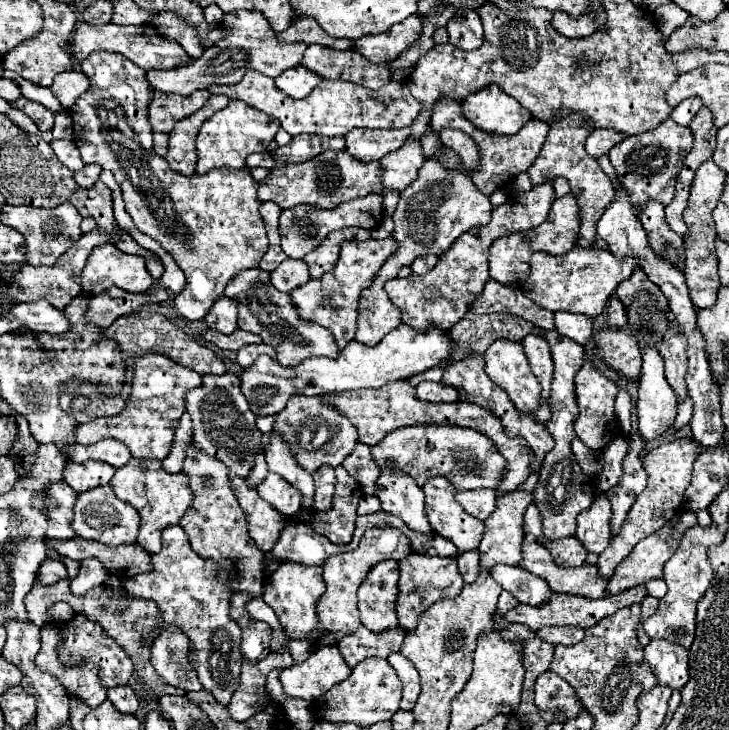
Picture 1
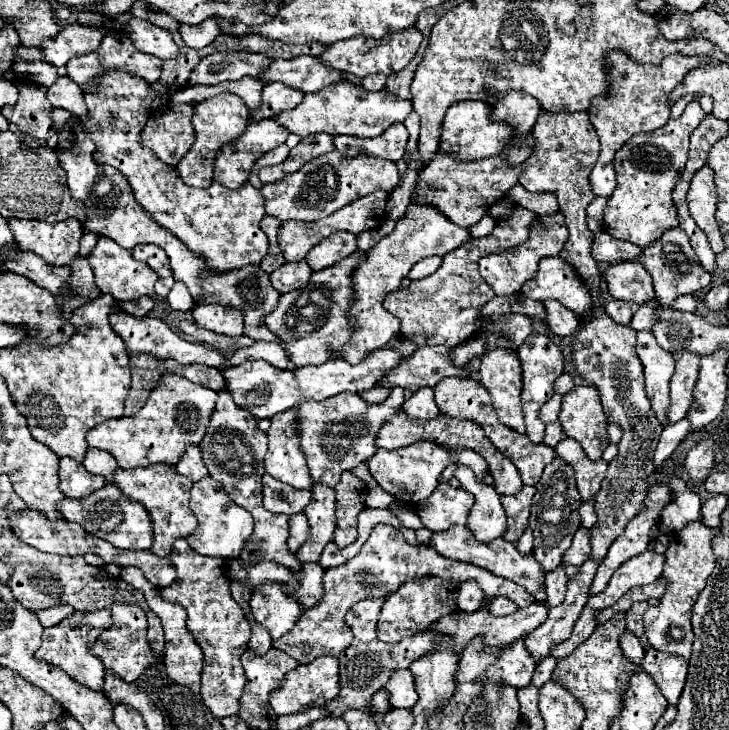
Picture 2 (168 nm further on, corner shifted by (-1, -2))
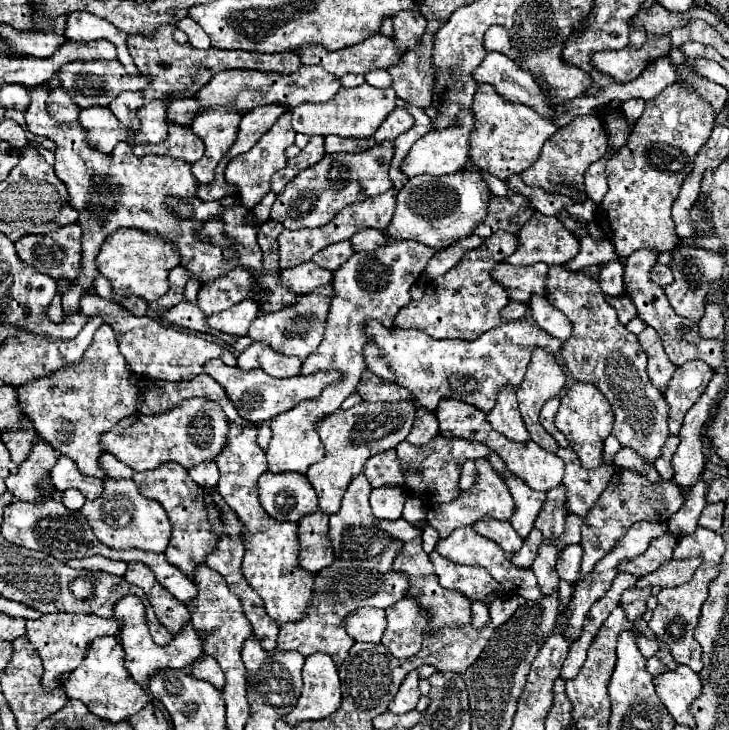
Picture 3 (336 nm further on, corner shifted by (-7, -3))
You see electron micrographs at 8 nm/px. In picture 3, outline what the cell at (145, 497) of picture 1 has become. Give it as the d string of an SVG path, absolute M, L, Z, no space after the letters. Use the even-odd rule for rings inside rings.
M165 463L153 471L133 473L133 481L137 483L141 495L159 501L167 511L173 525L173 533L171 533L169 547L165 549L165 557L171 565L177 565L177 569L181 569L189 579L193 579L197 565L205 563L205 557L215 549L219 541L218 535L211 531L211 525L209 525L207 509L203 503L203 495L205 495L203 487L199 487L189 477L187 469L177 463Z

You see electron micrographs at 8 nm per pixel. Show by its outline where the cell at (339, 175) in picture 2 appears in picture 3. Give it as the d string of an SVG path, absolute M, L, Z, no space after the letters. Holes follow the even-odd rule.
M385 141L385 145L375 145L357 155L335 153L325 155L317 165L301 171L295 179L291 179L281 195L277 195L271 207L271 219L279 221L285 229L301 229L301 227L323 227L331 221L343 207L351 203L365 201L367 197L381 195L391 189L389 181L389 165L393 157L393 141Z

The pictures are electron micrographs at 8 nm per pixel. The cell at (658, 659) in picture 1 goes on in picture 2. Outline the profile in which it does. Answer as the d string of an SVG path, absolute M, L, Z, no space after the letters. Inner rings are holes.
M649 648L645 652L641 668L657 682L667 702L677 704L685 686L685 678L687 678L687 660L675 654Z

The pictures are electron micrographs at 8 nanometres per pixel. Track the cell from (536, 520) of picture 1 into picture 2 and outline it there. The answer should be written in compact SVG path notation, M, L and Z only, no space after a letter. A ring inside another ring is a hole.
M527 528L527 530L523 532L523 536L521 536L519 542L517 542L517 548L519 548L521 554L531 552L531 548L533 548L533 530L531 530L531 528Z

